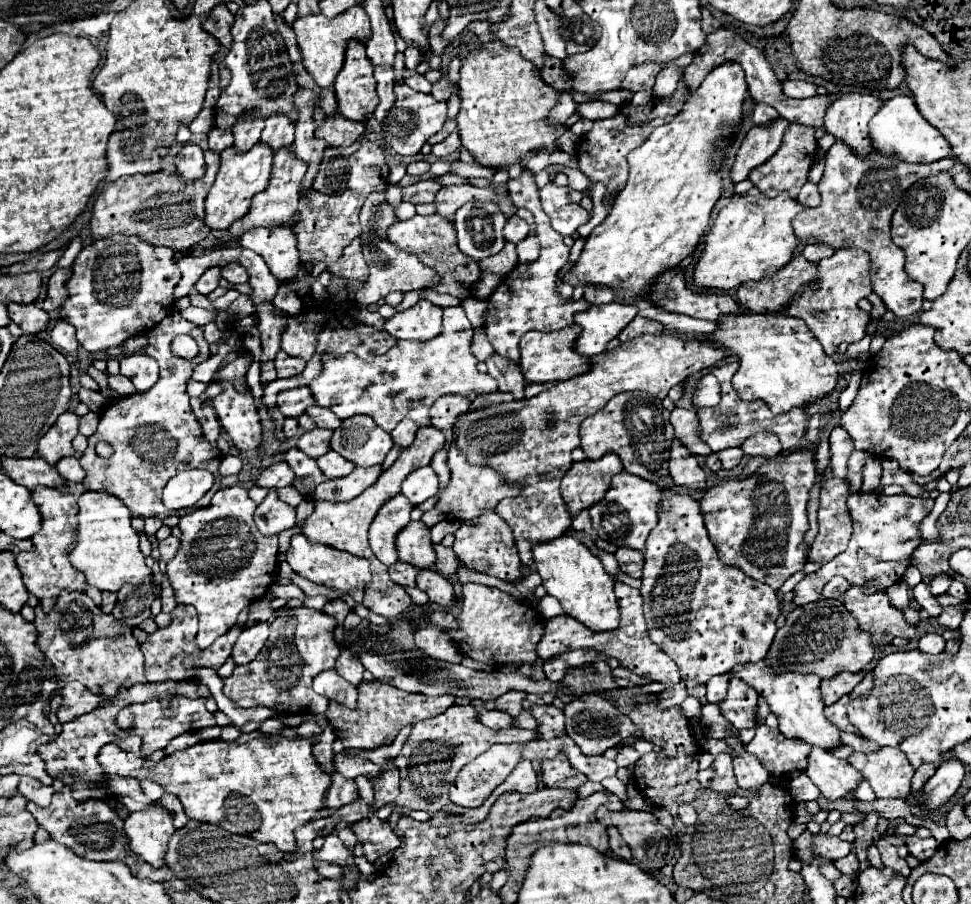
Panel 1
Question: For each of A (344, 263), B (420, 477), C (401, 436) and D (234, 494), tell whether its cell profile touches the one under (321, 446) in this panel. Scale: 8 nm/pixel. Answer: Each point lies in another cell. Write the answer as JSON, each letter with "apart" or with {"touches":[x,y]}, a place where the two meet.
{"A":"apart","B":"apart","C":"apart","D":"apart"}

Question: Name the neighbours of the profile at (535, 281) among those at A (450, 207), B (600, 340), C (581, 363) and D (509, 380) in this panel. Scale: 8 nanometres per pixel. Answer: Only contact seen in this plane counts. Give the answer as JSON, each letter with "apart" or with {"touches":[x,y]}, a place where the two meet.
{"A":{"touches":[511,198]},"B":{"touches":[580,311]},"C":{"touches":[539,331]},"D":{"touches":[506,358]}}

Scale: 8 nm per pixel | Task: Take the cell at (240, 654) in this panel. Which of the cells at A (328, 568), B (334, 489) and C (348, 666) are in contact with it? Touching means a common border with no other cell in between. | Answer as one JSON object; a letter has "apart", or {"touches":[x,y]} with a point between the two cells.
{"A":"apart","B":"apart","C":"apart"}

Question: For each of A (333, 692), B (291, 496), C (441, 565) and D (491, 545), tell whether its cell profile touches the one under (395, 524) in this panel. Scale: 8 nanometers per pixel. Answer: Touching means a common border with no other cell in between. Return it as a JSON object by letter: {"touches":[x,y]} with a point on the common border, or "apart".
{"A":"apart","B":"apart","C":"apart","D":"apart"}

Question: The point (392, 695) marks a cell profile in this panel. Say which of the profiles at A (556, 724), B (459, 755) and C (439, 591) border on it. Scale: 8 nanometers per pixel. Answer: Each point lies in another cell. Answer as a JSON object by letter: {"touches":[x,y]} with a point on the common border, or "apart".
{"A":"apart","B":{"touches":[433,717]},"C":"apart"}

